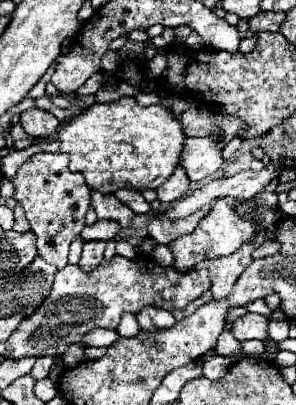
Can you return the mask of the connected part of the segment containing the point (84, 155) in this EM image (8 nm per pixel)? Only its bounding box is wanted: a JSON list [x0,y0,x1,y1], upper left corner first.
[59,97,185,193]

